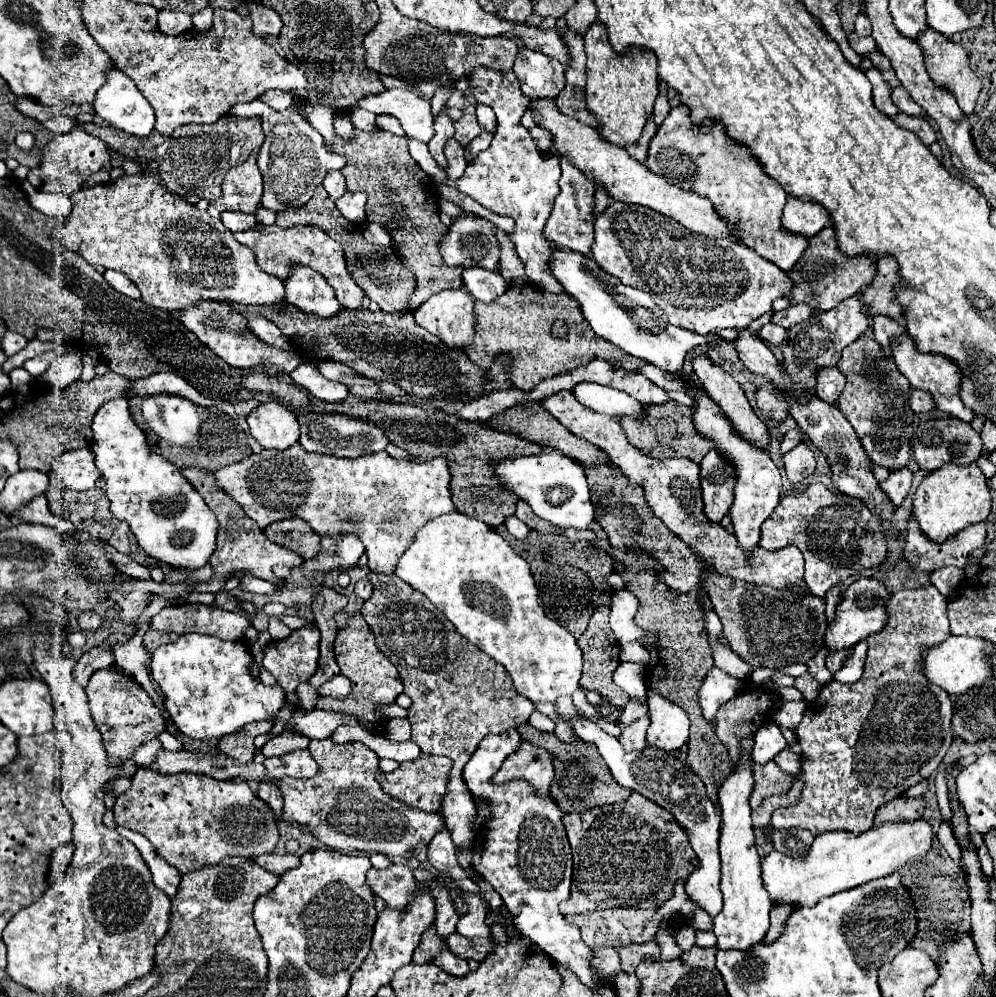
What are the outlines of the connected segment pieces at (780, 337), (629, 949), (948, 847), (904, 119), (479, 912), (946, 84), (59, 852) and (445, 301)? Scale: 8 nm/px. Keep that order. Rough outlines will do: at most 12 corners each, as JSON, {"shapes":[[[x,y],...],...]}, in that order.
{"shapes":[[[766,324],[758,332],[764,342],[786,342],[788,330]],[[656,938],[646,944],[630,944],[620,948],[624,972],[634,972],[642,956],[656,956]],[[945,821],[936,836],[950,857],[962,858],[952,829]],[[900,112],[894,122],[914,132],[926,146],[936,142],[934,128],[918,116]],[[466,894],[468,916],[458,920],[456,934],[464,938],[490,936],[486,902]],[[928,28],[918,40],[930,78],[972,116],[980,80],[966,50]],[[72,842],[56,848],[50,858],[48,884],[68,868],[75,847]],[[444,290],[414,318],[450,348],[474,334],[474,298]]]}

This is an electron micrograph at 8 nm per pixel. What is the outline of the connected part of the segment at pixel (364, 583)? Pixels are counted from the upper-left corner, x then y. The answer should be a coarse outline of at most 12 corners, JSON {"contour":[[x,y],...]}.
{"contour":[[368,578],[354,586],[354,594],[362,600],[372,596],[372,584]]}

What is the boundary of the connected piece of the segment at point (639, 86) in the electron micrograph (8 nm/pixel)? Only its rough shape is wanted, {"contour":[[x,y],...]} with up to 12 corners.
{"contour":[[604,24],[584,36],[586,108],[610,144],[638,142],[658,60],[616,54]]}

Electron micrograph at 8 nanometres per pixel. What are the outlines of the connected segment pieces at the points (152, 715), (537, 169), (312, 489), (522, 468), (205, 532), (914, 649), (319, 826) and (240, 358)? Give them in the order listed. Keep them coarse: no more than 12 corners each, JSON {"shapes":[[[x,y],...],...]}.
{"shapes":[[[116,670],[88,694],[110,756],[132,758],[166,730],[148,692]],[[476,68],[470,92],[497,130],[460,180],[443,184],[514,218],[526,276],[562,294],[542,230],[560,158],[520,124],[516,74]],[[262,450],[214,472],[264,530],[356,532],[394,574],[454,510],[444,456]],[[556,450],[500,458],[502,488],[556,526],[586,530],[584,468]],[[126,398],[96,412],[110,510],[174,570],[206,566],[218,520],[146,446]],[[934,584],[898,590],[856,684],[796,728],[802,792],[774,828],[852,834],[954,742],[922,652]],[[312,740],[282,818],[324,846],[400,856],[442,828],[382,792],[362,742]],[[216,300],[172,312],[230,366],[278,366],[298,354],[268,346],[244,316]]]}

